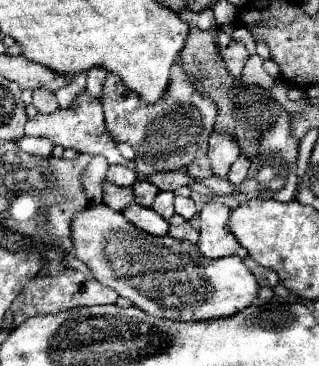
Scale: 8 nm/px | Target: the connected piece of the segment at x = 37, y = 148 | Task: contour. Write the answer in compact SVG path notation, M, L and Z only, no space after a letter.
M22 137L16 141L20 151L30 153L34 157L48 157L52 153L52 141L50 139L40 139L40 137Z

